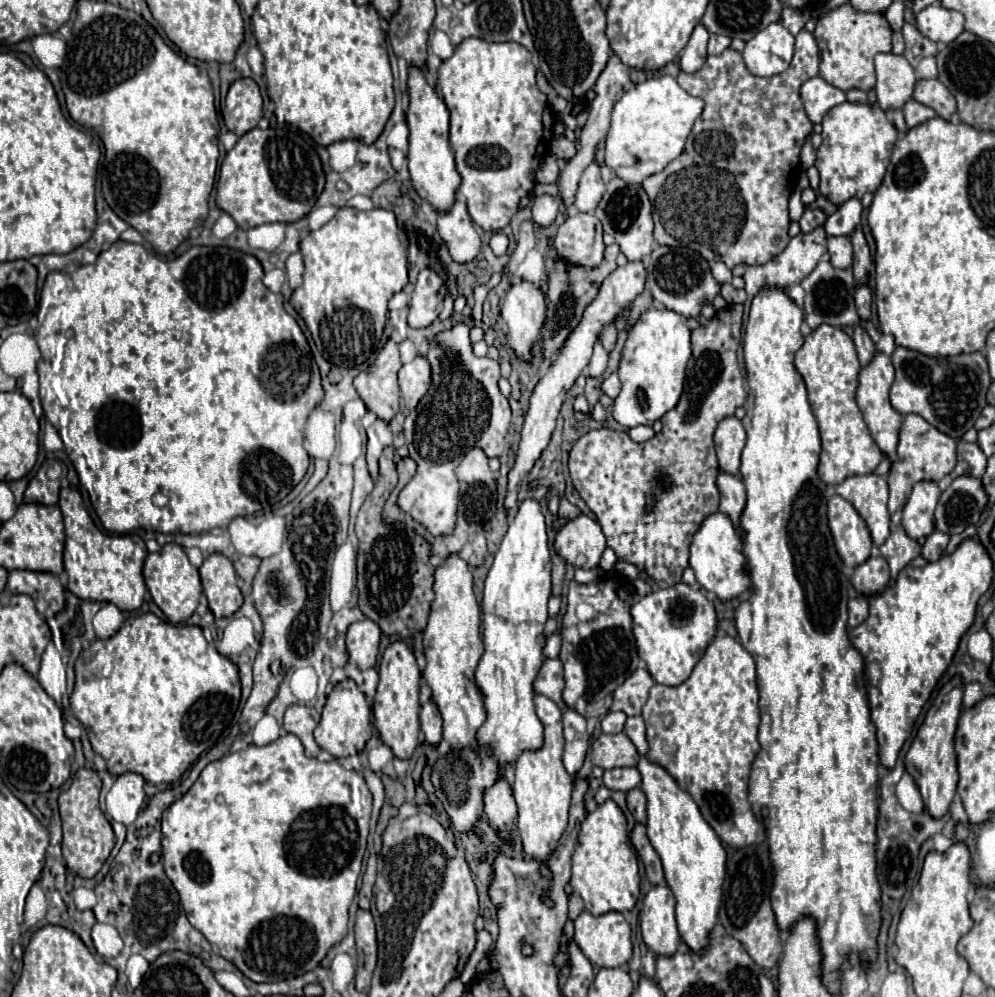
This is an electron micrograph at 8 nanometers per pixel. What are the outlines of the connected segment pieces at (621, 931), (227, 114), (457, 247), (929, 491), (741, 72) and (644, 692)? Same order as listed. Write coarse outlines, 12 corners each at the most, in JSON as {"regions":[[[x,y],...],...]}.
{"regions":[[[622,913],[574,919],[574,943],[598,967],[632,957]],[[254,79],[230,85],[222,117],[238,137],[262,119]],[[456,201],[438,215],[438,233],[454,261],[468,263],[480,251],[480,237]],[[936,481],[914,485],[902,517],[912,539],[934,533]],[[812,33],[774,77],[726,49],[678,83],[704,101],[644,179],[654,241],[762,265],[788,245],[812,133]],[[640,665],[616,691],[610,711],[640,715],[654,685]]]}

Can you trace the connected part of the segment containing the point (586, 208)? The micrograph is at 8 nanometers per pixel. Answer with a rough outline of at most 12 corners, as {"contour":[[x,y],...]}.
{"contour":[[590,163],[580,177],[574,207],[594,211],[606,185]]}

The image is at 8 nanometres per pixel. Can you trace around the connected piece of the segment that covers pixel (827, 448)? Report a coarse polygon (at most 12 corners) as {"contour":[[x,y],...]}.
{"contour":[[820,325],[796,369],[820,427],[820,481],[872,473],[882,451],[856,405],[860,361]]}

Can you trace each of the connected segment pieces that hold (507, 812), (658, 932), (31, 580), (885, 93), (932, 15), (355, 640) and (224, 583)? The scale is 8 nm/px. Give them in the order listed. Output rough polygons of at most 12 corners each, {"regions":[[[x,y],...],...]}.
{"regions":[[[500,777],[486,789],[484,811],[490,825],[510,843],[516,801]],[[666,885],[646,895],[640,929],[656,957],[676,953],[680,935]],[[10,571],[8,589],[30,595],[42,617],[64,607],[52,573]],[[878,53],[876,97],[884,111],[900,109],[916,75],[904,55]],[[936,3],[916,15],[930,41],[950,43],[964,15]],[[350,625],[346,647],[360,669],[376,665],[380,627]],[[210,555],[200,579],[214,617],[242,607],[236,571],[224,555]]]}

